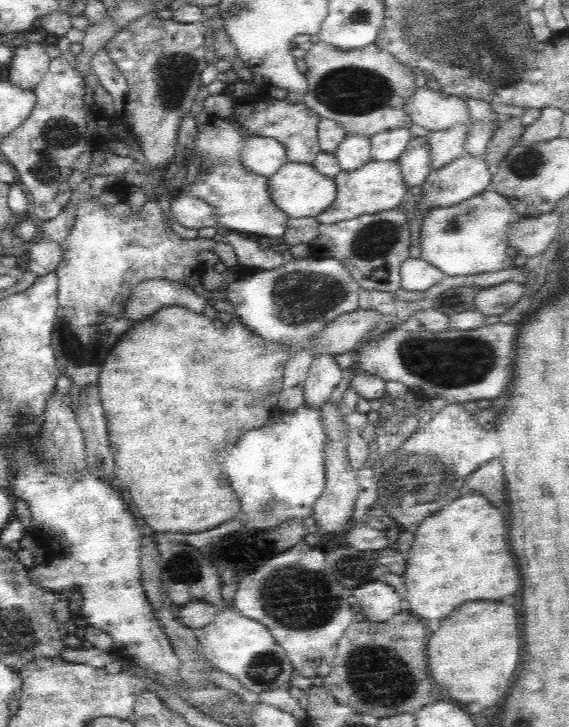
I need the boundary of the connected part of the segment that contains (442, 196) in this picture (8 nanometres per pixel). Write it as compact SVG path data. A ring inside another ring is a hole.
M468 153L442 168L431 170L422 190L426 210L452 206L475 197L489 188L492 174L483 158Z

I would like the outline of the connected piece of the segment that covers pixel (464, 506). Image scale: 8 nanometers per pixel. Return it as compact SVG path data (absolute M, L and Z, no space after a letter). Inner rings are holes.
M466 492L468 494L461 494L458 500L444 506L444 510L438 510L423 518L414 533L414 544L408 554L404 582L408 590L410 612L420 618L426 618L425 622L442 620L460 604L470 600L500 600L508 594L516 594L520 586L520 576L508 546L508 528L502 512L494 508L482 494Z

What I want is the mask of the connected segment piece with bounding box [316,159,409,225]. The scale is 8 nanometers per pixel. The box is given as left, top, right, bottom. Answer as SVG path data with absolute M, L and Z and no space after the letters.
M372 159L359 169L341 170L333 179L336 183L336 198L324 212L320 212L316 216L320 224L331 225L363 214L396 209L402 202L404 195L409 193L406 184L404 184L404 179L402 179L402 173L400 173L400 165L396 161L380 162Z

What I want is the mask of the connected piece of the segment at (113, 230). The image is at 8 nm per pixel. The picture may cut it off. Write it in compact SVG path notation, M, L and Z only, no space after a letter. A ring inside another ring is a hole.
M89 194L79 197L79 201L77 201L77 207L75 209L75 224L68 236L64 238L64 242L59 244L62 251L62 260L55 270L55 273L59 278L57 290L58 311L56 316L56 324L51 335L51 346L55 351L57 368L73 381L74 398L81 394L92 395L92 397L95 397L99 394L99 375L105 359L112 351L112 348L116 346L116 342L118 342L118 340L120 340L120 338L126 334L126 330L129 330L129 328L133 325L130 320L128 320L125 311L127 308L128 296L130 296L130 292L134 290L134 286L136 286L136 284L140 284L140 282L144 282L144 280L152 280L154 278L165 278L169 281L184 283L186 280L188 280L188 278L190 278L190 276L196 276L198 273L200 273L200 268L204 267L204 263L199 258L199 254L203 250L216 251L220 261L225 263L227 268L237 266L239 263L236 253L232 254L233 249L229 244L216 242L212 238L208 239L196 237L194 239L182 239L178 237L178 235L172 230L170 222L162 222L162 218L164 218L165 215L158 205L158 197L156 196L148 195L142 210L140 211L140 215L136 215L132 211L130 211L127 215L125 215L125 213L114 213L112 209L106 208L106 205L100 203L97 197L91 197Z

